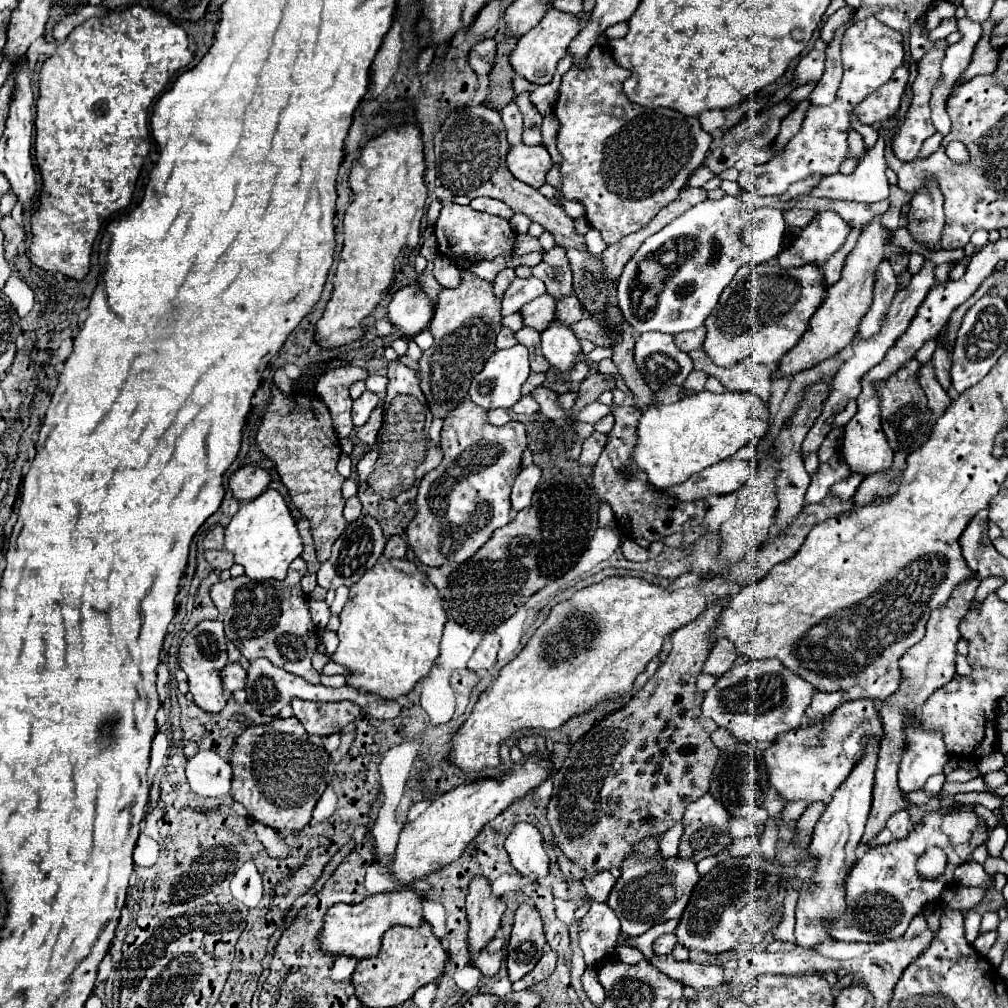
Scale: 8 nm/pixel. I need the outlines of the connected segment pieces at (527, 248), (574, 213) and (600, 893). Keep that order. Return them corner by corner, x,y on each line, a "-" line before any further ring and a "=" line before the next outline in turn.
526,232
526,234
518,234
516,244
514,244
514,252
516,252
516,254
530,254
530,252
544,252
544,248
540,246
538,238
532,238
532,236
=
564,200
564,202
562,202
562,206
564,206
564,212
566,212
570,218
580,218
580,216
584,216
584,214
586,214
580,202
574,202
574,200
=
596,872
590,876
582,878
582,884
586,888
586,892
596,900
596,902
606,902
612,886
614,886
614,876
610,872

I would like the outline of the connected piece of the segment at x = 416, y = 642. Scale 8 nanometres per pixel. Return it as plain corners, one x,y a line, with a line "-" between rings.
382,558
370,568
360,582
350,586
350,598
340,614
340,646
332,656
334,662
350,668
348,684
372,692
380,698
398,698
408,694
420,678
424,678
438,658
438,646
442,628
446,624
446,612
442,610
442,596
428,576
418,566
404,558

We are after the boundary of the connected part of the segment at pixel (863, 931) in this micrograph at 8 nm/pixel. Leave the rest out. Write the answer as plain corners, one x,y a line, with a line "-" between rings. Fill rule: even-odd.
956,806
956,808
950,808
950,810
940,808
940,810
934,810
934,812
928,812
922,818
922,822
914,830
910,830
910,834
904,840
894,840
890,844
870,848
862,856
862,860
858,860
854,864
854,868
850,870
850,874
846,878
846,906
848,906
848,910
846,910
846,914
840,920
830,924
832,938
844,940
844,942
882,942
882,940
896,940
896,938
900,938
906,932
910,920
916,914
920,914
928,906
940,904
942,892
946,888
952,888
954,868
964,864
964,862
970,862
974,848
978,848
986,840
988,840
988,826
986,826
986,822
972,808
964,808
964,806
958,808
-
930,846
942,848
946,852
946,856
948,856
948,866
946,866
946,872
942,874
940,880
924,880
916,872
918,858

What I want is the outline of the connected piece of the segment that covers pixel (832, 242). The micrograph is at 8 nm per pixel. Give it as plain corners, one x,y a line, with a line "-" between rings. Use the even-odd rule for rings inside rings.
834,210
818,212
794,242
780,252
778,264
782,268
798,268
808,262
818,262
822,266
826,258
844,244
850,230
852,228

